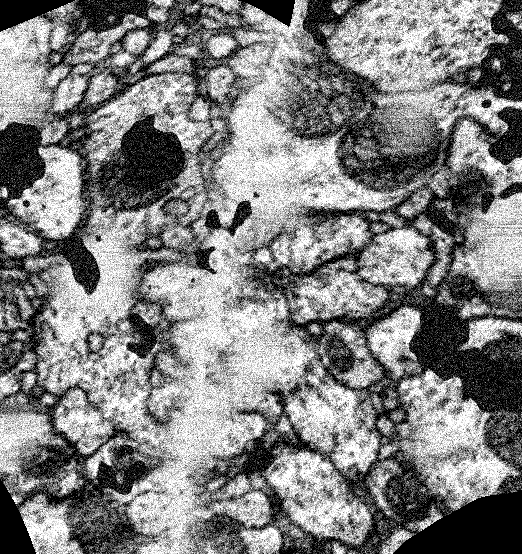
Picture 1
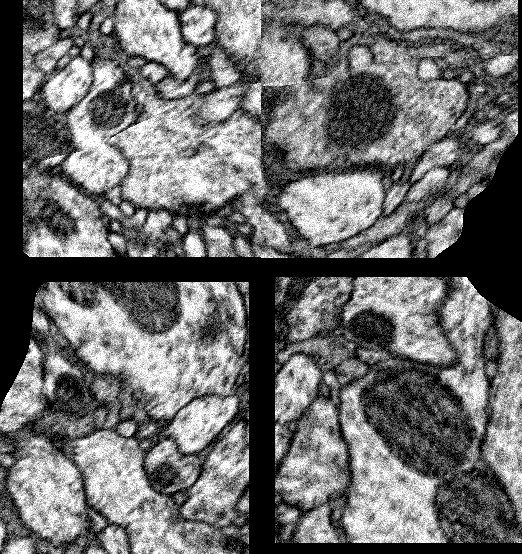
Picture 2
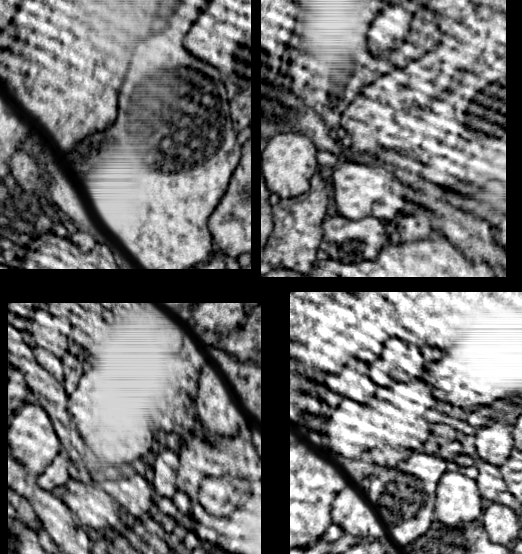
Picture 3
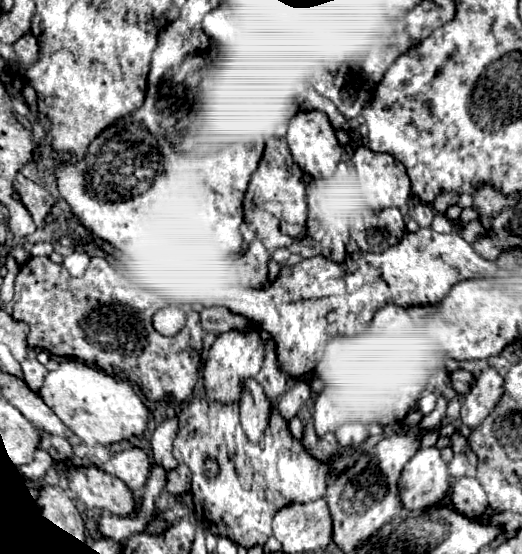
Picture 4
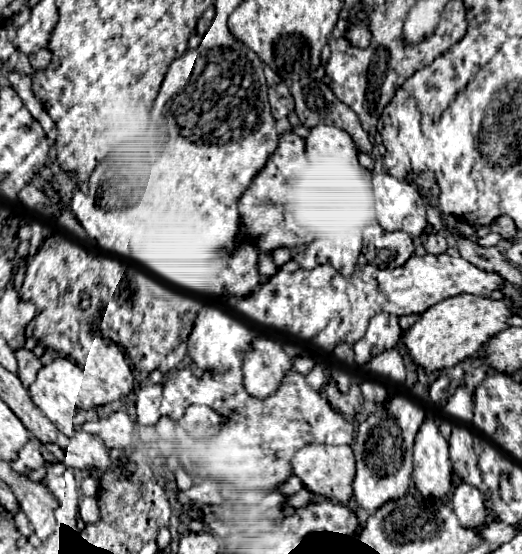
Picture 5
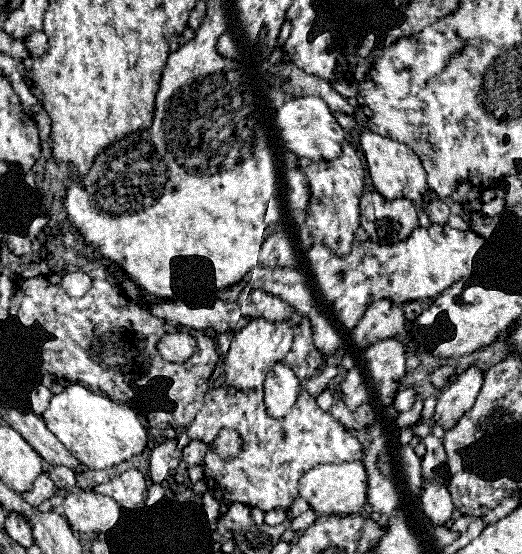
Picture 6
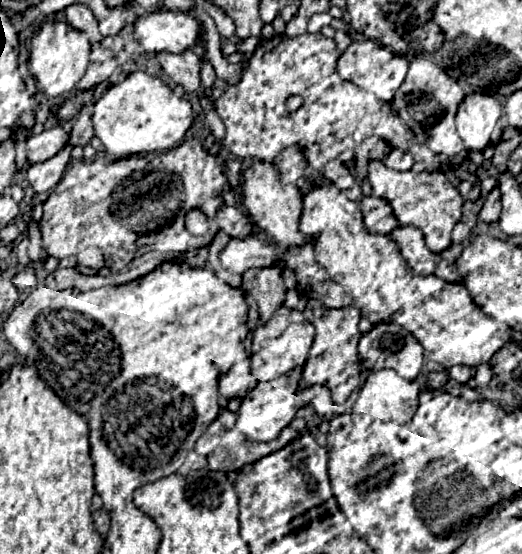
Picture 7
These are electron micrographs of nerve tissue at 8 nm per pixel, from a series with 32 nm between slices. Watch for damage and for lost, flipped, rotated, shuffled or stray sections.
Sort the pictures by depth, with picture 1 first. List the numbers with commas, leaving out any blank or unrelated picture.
1, 7, 2, 4, 6, 5, 3

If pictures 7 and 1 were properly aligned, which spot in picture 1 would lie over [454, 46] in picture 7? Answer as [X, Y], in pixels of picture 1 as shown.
[75, 503]

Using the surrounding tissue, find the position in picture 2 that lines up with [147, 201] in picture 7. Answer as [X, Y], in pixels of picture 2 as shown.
[363, 111]

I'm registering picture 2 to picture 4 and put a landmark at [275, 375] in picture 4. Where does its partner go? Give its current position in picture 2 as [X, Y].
[258, 57]

